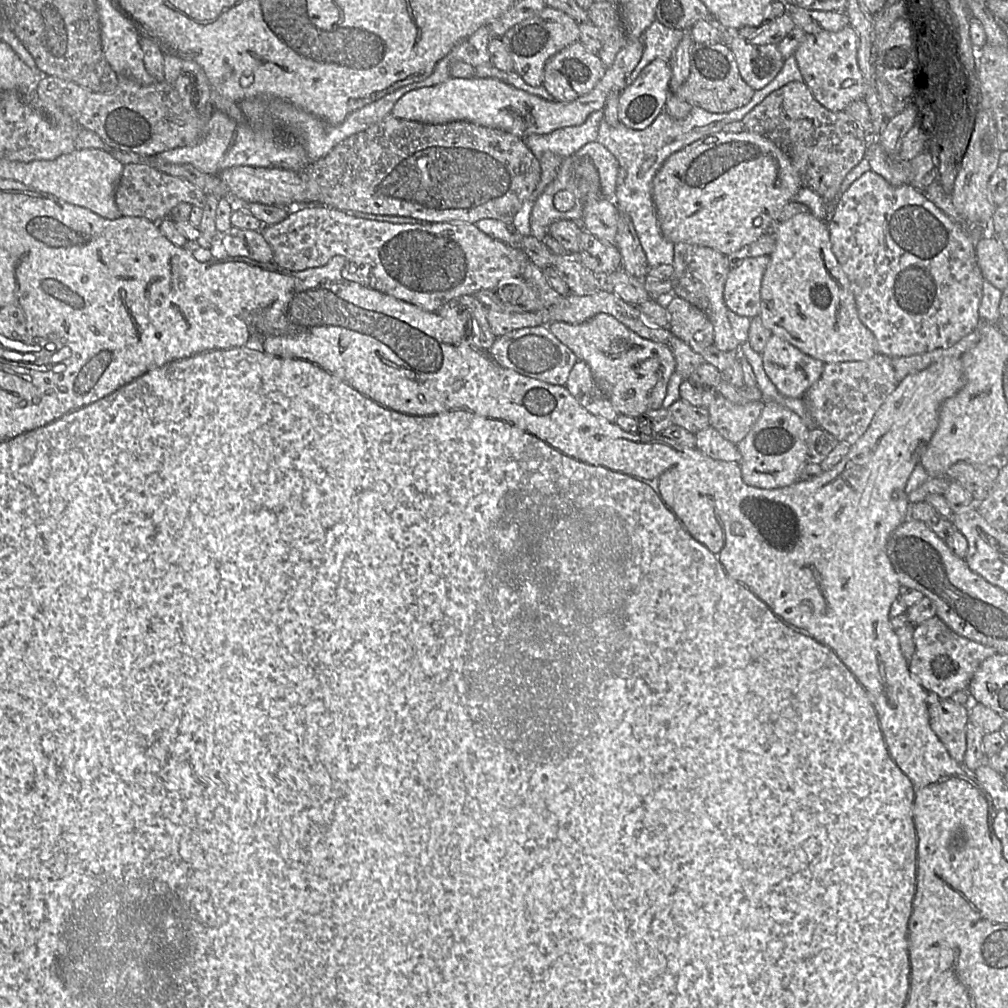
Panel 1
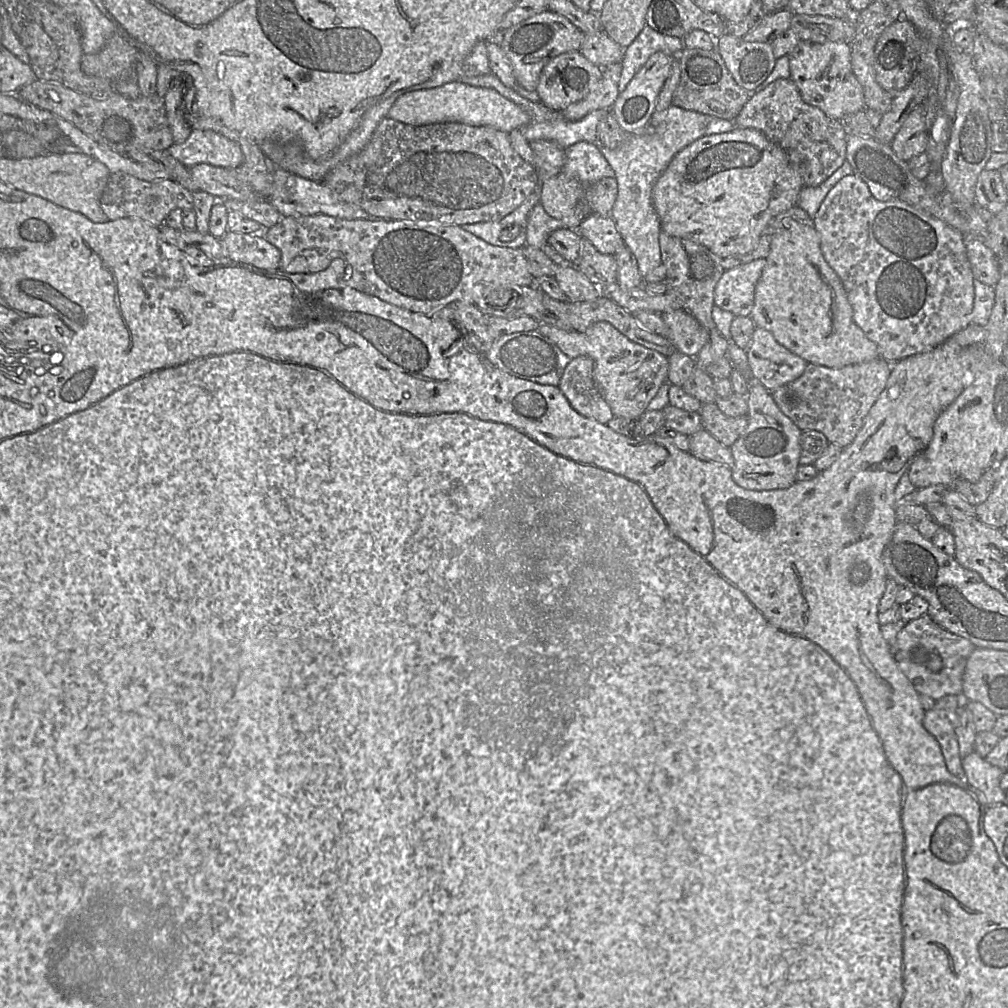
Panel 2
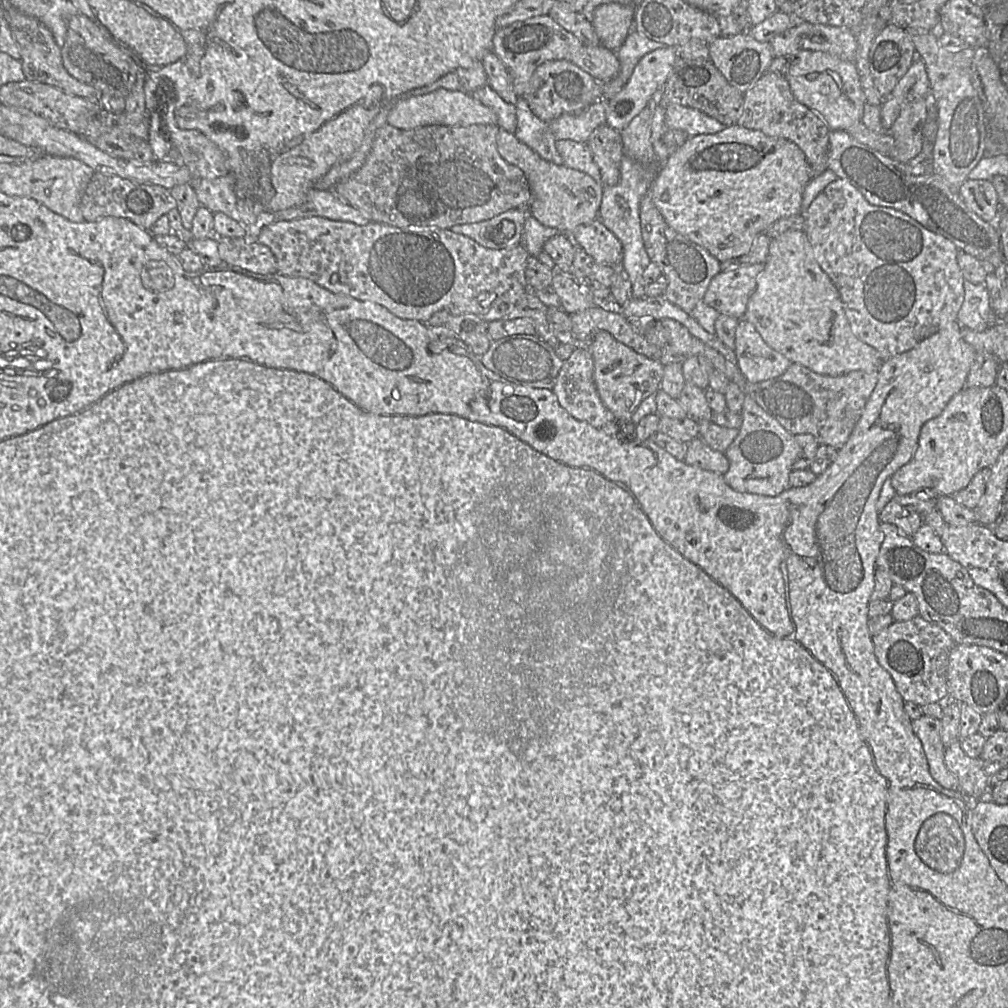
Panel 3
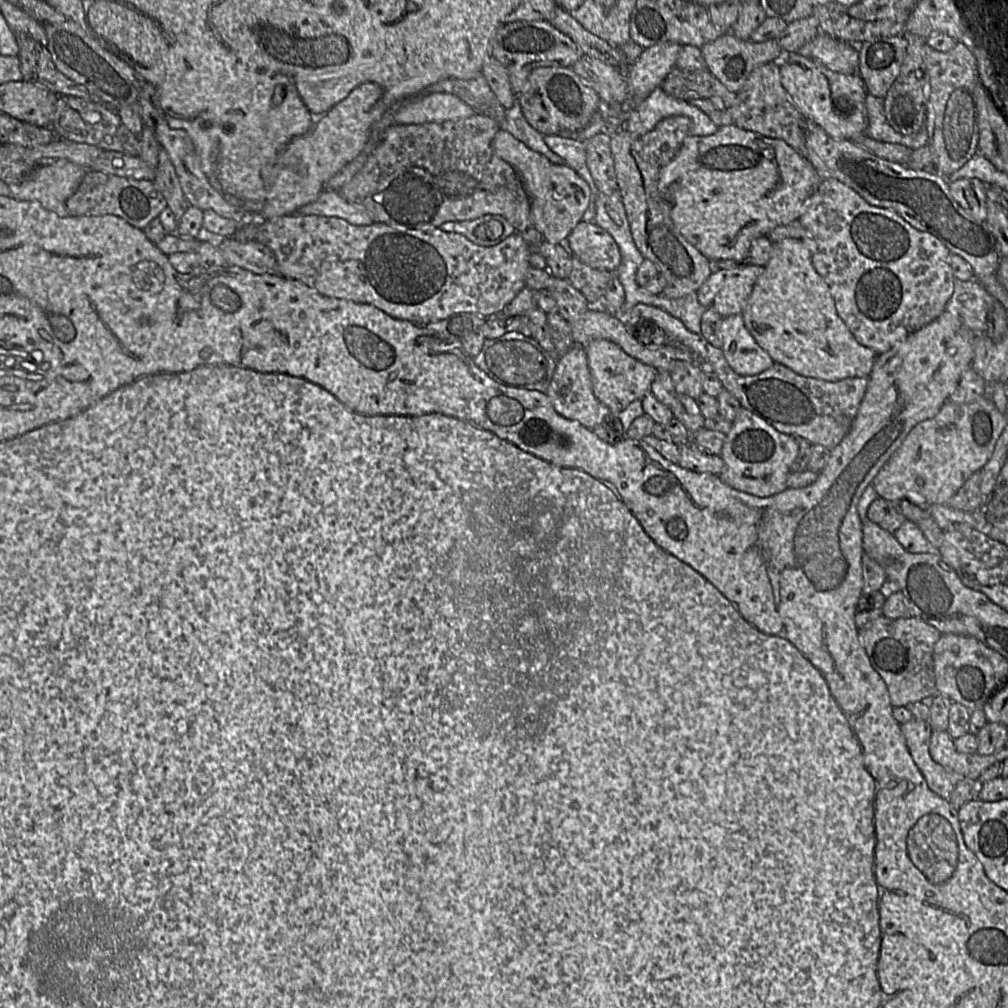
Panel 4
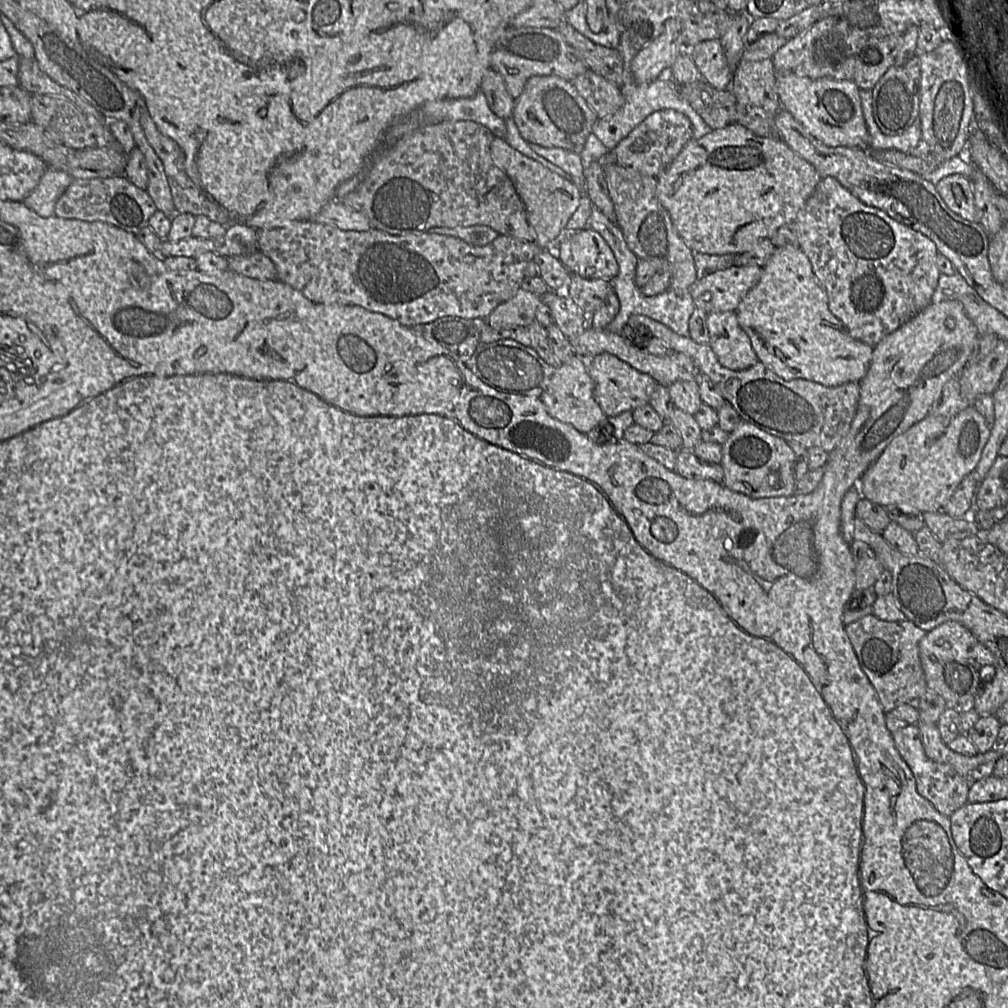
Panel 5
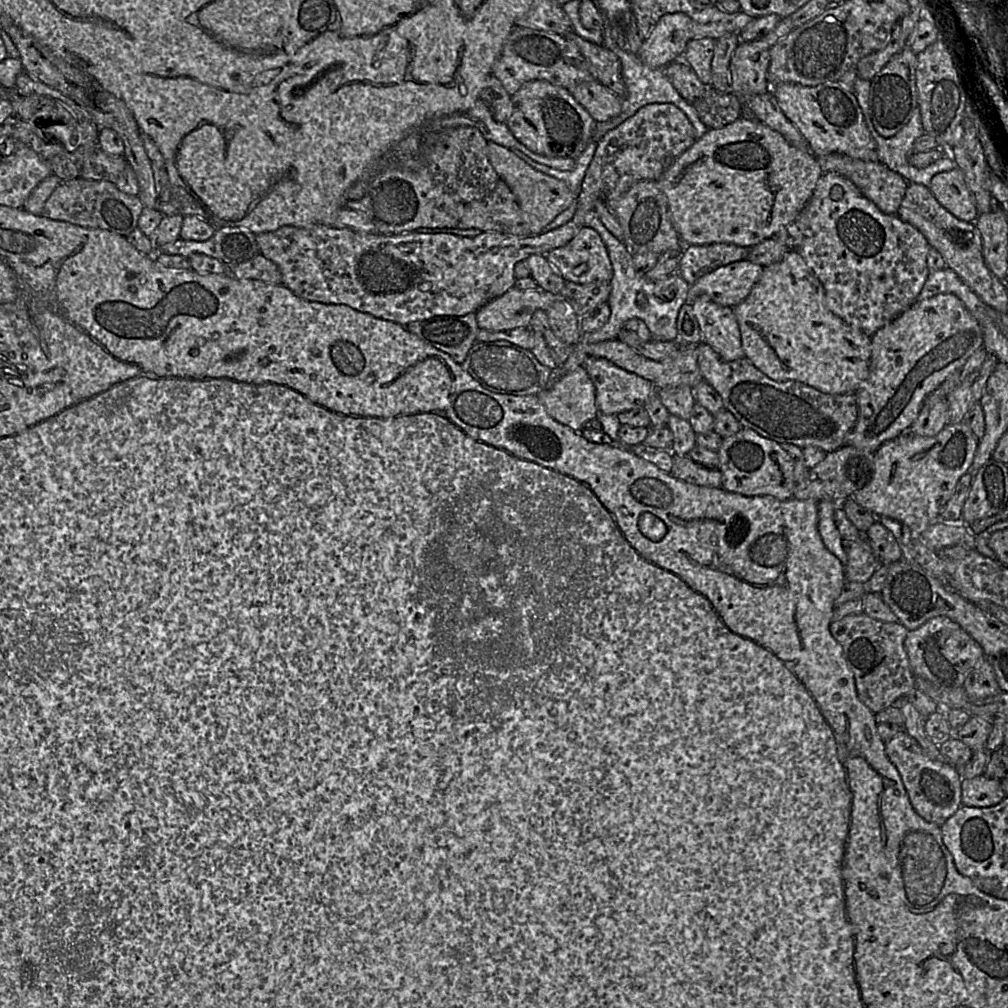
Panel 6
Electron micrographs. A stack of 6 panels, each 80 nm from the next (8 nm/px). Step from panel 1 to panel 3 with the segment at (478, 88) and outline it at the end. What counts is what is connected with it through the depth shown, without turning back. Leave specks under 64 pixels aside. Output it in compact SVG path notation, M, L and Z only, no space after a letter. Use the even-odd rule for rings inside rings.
M438 89L422 96L405 95L399 98L390 112L387 123L400 129L413 129L425 125L470 126L497 125L496 114L469 94Z

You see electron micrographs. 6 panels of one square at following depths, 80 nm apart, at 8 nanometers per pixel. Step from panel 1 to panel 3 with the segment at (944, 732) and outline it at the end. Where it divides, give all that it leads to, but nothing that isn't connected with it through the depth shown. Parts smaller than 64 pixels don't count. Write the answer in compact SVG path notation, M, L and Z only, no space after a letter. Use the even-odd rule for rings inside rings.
M921 715L912 720L912 728L922 743L929 772L934 780L946 789L961 791L958 778L948 770L944 762L945 746L941 738L940 719Z

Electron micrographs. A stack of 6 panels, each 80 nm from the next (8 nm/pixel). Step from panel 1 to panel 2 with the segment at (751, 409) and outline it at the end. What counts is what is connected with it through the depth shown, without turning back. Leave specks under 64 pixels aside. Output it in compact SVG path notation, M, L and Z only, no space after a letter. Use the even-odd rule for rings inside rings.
M716 402L703 404L700 411L702 429L708 431L726 447L731 447L743 434L748 417L729 417L717 406Z

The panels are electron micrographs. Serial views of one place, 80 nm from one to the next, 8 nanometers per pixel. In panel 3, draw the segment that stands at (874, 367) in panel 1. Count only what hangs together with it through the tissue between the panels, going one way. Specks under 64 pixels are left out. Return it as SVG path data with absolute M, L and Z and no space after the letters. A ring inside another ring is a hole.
M792 363L780 376L769 380L752 383L746 382L746 394L773 418L775 418L788 432L793 435L811 434L820 444L841 448L848 440L863 409L873 392L878 380L878 371L851 371L839 376L818 374L812 370Z

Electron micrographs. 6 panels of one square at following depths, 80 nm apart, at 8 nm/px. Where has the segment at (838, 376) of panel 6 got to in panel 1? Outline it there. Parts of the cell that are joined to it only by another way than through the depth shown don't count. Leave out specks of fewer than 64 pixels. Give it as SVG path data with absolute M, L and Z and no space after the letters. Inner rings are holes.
M811 213L797 214L783 223L776 224L772 234L775 248L769 256L760 289L761 309L758 318L762 325L770 330L772 335L824 364L864 361L875 356L878 353L875 337L858 317L849 280L832 252L826 222Z

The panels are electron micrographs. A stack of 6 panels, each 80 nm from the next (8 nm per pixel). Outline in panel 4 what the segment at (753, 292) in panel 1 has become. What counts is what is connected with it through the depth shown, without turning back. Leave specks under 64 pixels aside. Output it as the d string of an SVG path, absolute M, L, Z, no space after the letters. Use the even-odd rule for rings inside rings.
M755 265L715 270L697 290L697 300L706 310L713 310L723 318L741 315L763 270Z

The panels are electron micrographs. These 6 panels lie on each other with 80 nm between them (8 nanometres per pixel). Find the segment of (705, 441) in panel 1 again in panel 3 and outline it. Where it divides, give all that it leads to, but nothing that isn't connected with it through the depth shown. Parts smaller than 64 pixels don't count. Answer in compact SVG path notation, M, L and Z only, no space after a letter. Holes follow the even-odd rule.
M699 436L689 441L683 461L697 468L724 474L729 468L725 453L709 447Z

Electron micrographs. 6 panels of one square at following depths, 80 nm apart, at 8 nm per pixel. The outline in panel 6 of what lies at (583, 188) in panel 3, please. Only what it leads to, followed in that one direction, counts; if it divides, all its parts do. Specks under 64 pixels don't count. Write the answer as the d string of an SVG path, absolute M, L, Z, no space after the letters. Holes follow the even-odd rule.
M487 142L486 154L495 172L514 194L529 225L529 236L543 234L543 229L573 202L574 194L564 181L535 170L512 150L494 142Z

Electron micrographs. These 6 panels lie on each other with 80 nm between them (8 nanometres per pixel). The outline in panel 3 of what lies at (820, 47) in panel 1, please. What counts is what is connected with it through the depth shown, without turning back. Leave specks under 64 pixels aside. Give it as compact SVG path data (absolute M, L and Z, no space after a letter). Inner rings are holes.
M799 49L786 56L783 76L795 98L817 113L832 131L847 131L862 120L866 101L854 61L826 52Z

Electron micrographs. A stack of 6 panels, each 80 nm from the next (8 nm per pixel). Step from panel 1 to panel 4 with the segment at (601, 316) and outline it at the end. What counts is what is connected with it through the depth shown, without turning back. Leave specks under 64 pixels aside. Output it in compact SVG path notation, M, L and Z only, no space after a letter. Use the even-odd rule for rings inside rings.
M605 339L594 340L585 349L593 394L610 409L610 414L619 414L630 403L650 393L651 384L658 374L657 369L629 356L617 344Z

